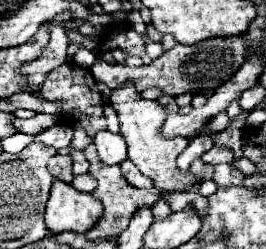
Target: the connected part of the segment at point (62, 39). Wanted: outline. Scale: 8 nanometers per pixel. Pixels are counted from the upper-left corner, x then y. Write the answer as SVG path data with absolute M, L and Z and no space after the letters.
M55 27L51 31L51 43L49 43L47 51L43 53L41 59L37 59L37 71L23 73L23 75L27 75L27 81L31 85L41 85L51 69L55 69L67 61L67 45L69 45L69 37L67 37L65 29Z

